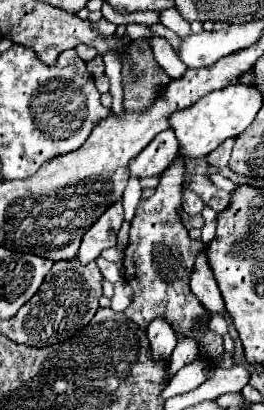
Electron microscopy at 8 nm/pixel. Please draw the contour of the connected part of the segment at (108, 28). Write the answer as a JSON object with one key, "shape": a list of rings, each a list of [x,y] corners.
{"shape":[[[101,18],[99,22],[95,22],[95,24],[91,24],[91,28],[93,30],[97,30],[97,32],[101,32],[101,36],[105,36],[105,38],[109,38],[109,36],[113,36],[113,32],[115,32],[115,24],[113,22],[109,22],[109,20],[105,20],[105,18]]]}

